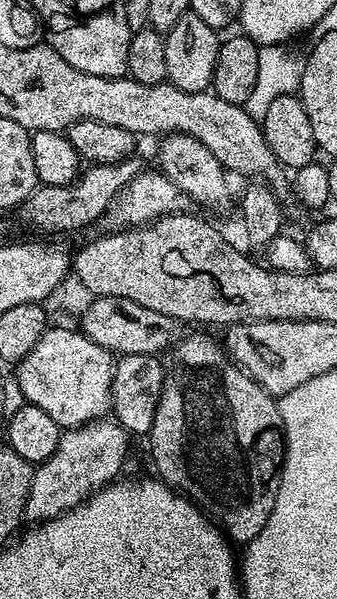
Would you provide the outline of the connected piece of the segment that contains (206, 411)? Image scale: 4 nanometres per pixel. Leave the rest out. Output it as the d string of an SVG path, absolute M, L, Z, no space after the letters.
M190 337L187 341L182 341L177 345L177 343L171 344L169 346L168 352L161 358L162 367L165 370L164 379L162 380L162 394L158 400L158 406L154 412L154 418L152 419L152 427L148 434L148 440L150 440L150 457L154 460L153 472L157 474L161 480L165 481L167 485L172 489L177 489L181 491L185 496L189 497L195 505L201 507L211 518L216 519L217 524L221 526L223 530L228 534L229 540L231 542L237 543L237 541L242 541L241 543L248 543L252 539L256 539L256 535L260 535L260 531L264 527L264 523L268 523L268 515L272 511L272 503L276 503L276 491L278 490L278 478L282 471L282 460L286 457L286 438L282 432L282 416L278 410L278 401L273 397L268 391L264 391L264 387L260 383L256 383L248 376L243 369L237 367L229 367L230 369L222 369L225 367L227 361L228 365L228 354L225 348L222 348L219 344L218 346L212 345L208 338L206 337Z

